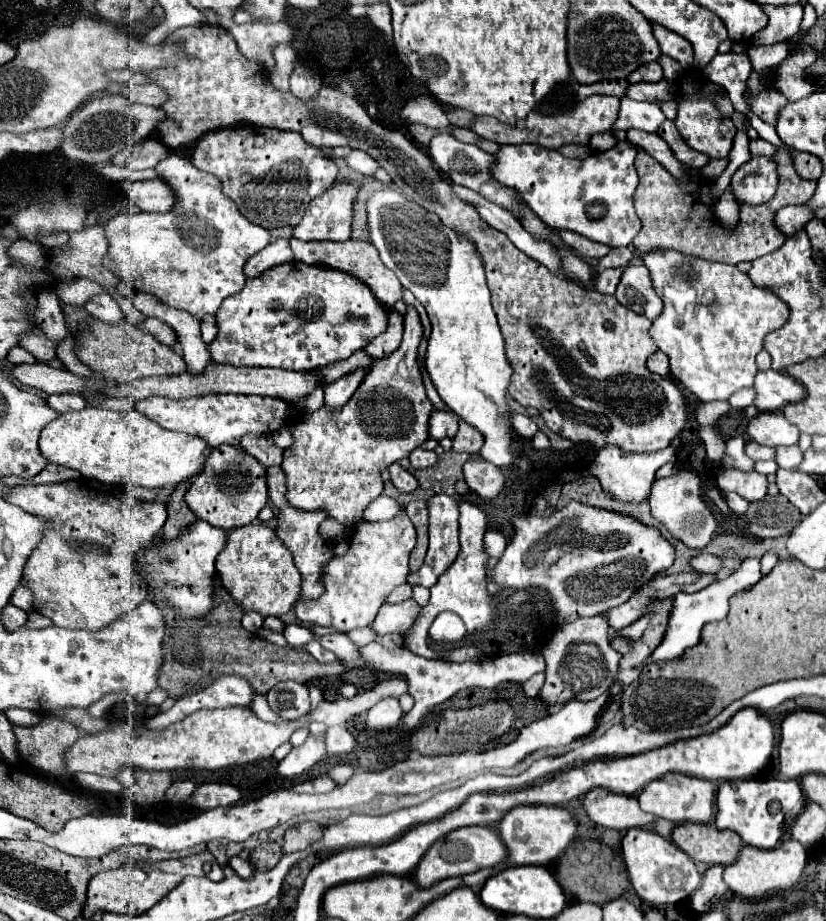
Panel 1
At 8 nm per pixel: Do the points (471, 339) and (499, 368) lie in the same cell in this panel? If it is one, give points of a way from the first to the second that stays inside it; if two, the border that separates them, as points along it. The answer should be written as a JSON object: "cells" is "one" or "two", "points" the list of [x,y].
{"cells":"one","points":[[480,360]]}

